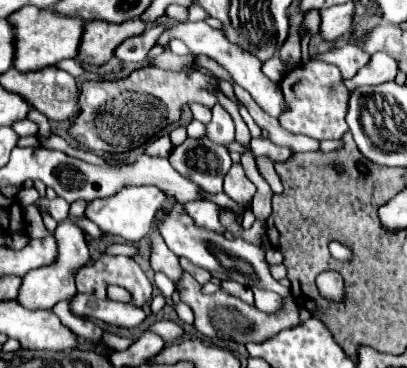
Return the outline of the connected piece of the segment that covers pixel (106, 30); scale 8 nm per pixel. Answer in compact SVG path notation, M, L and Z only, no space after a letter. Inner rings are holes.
M128 20L122 24L108 22L86 22L84 38L80 38L80 50L76 56L78 64L102 66L112 58L114 48L130 36L142 34L146 24L142 20Z

